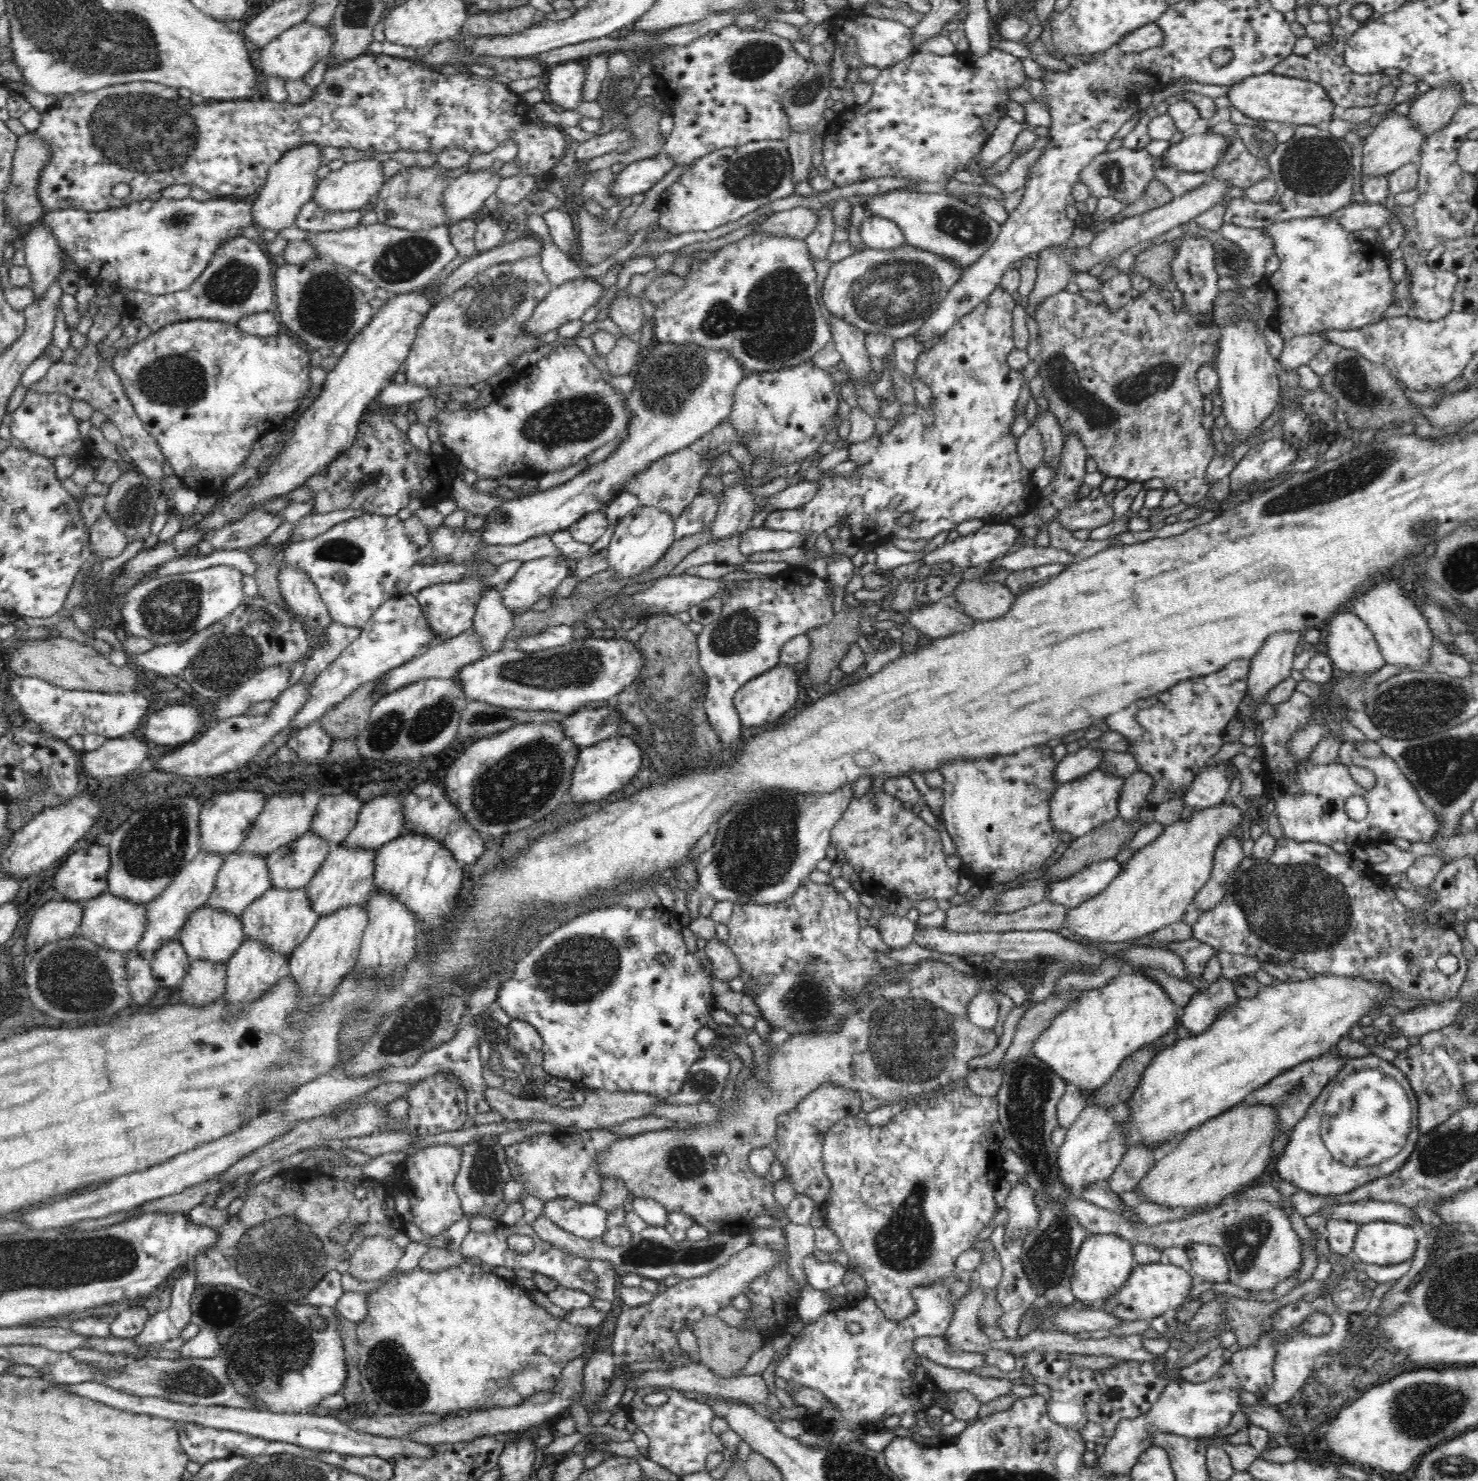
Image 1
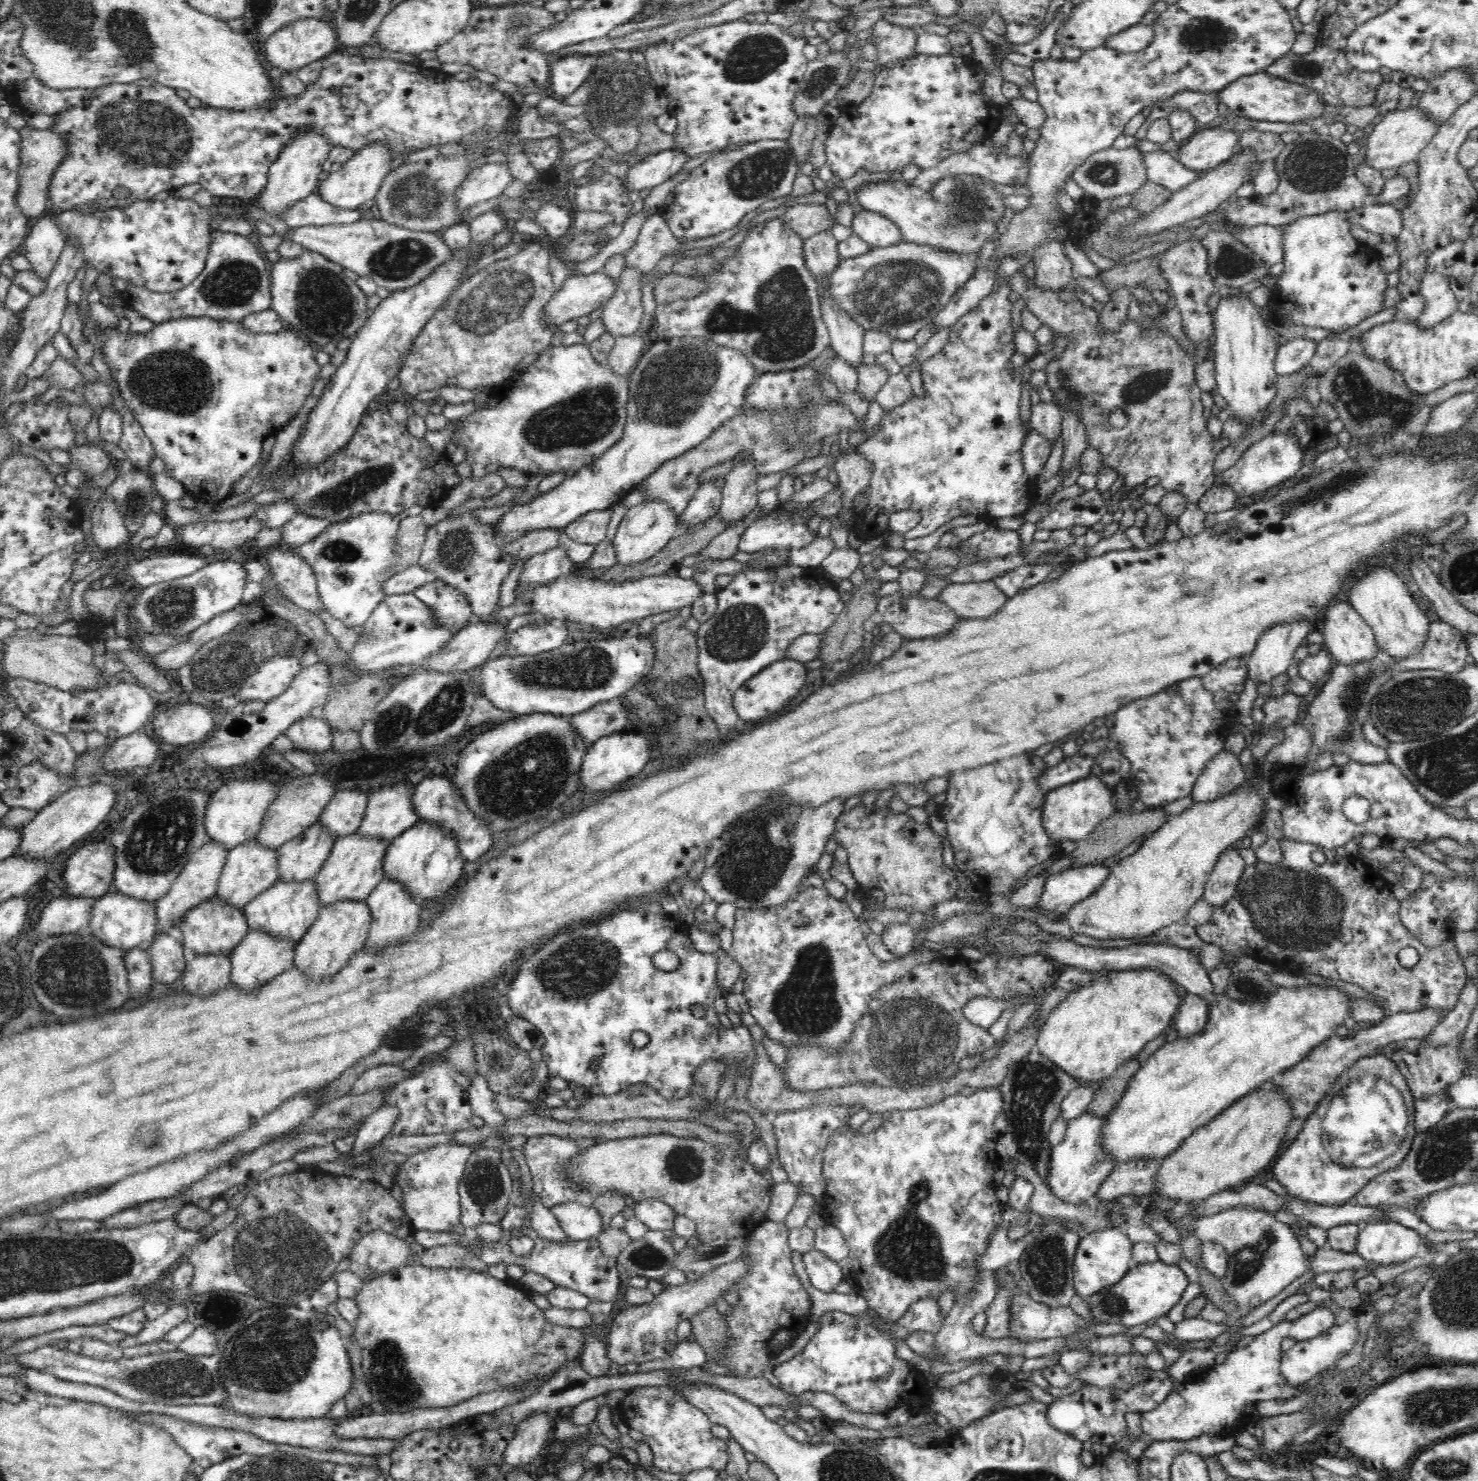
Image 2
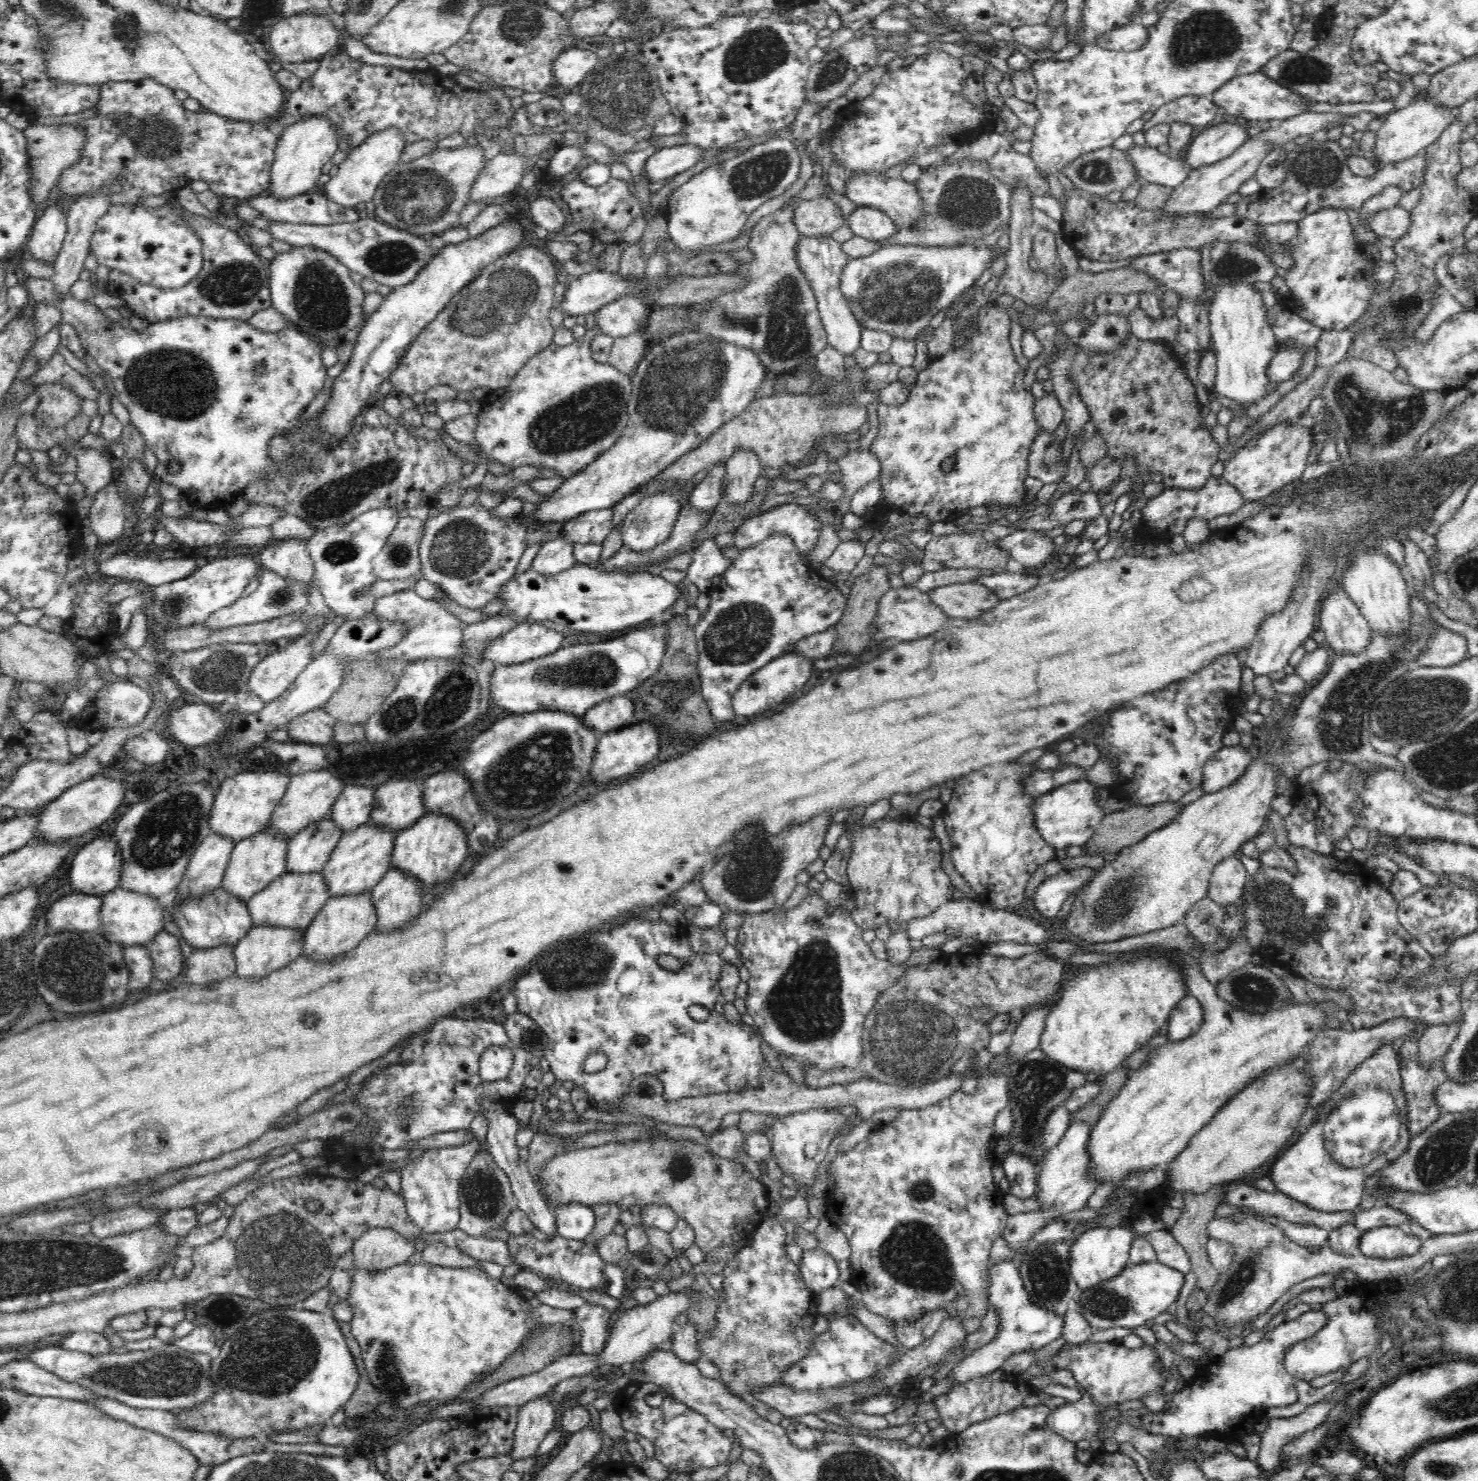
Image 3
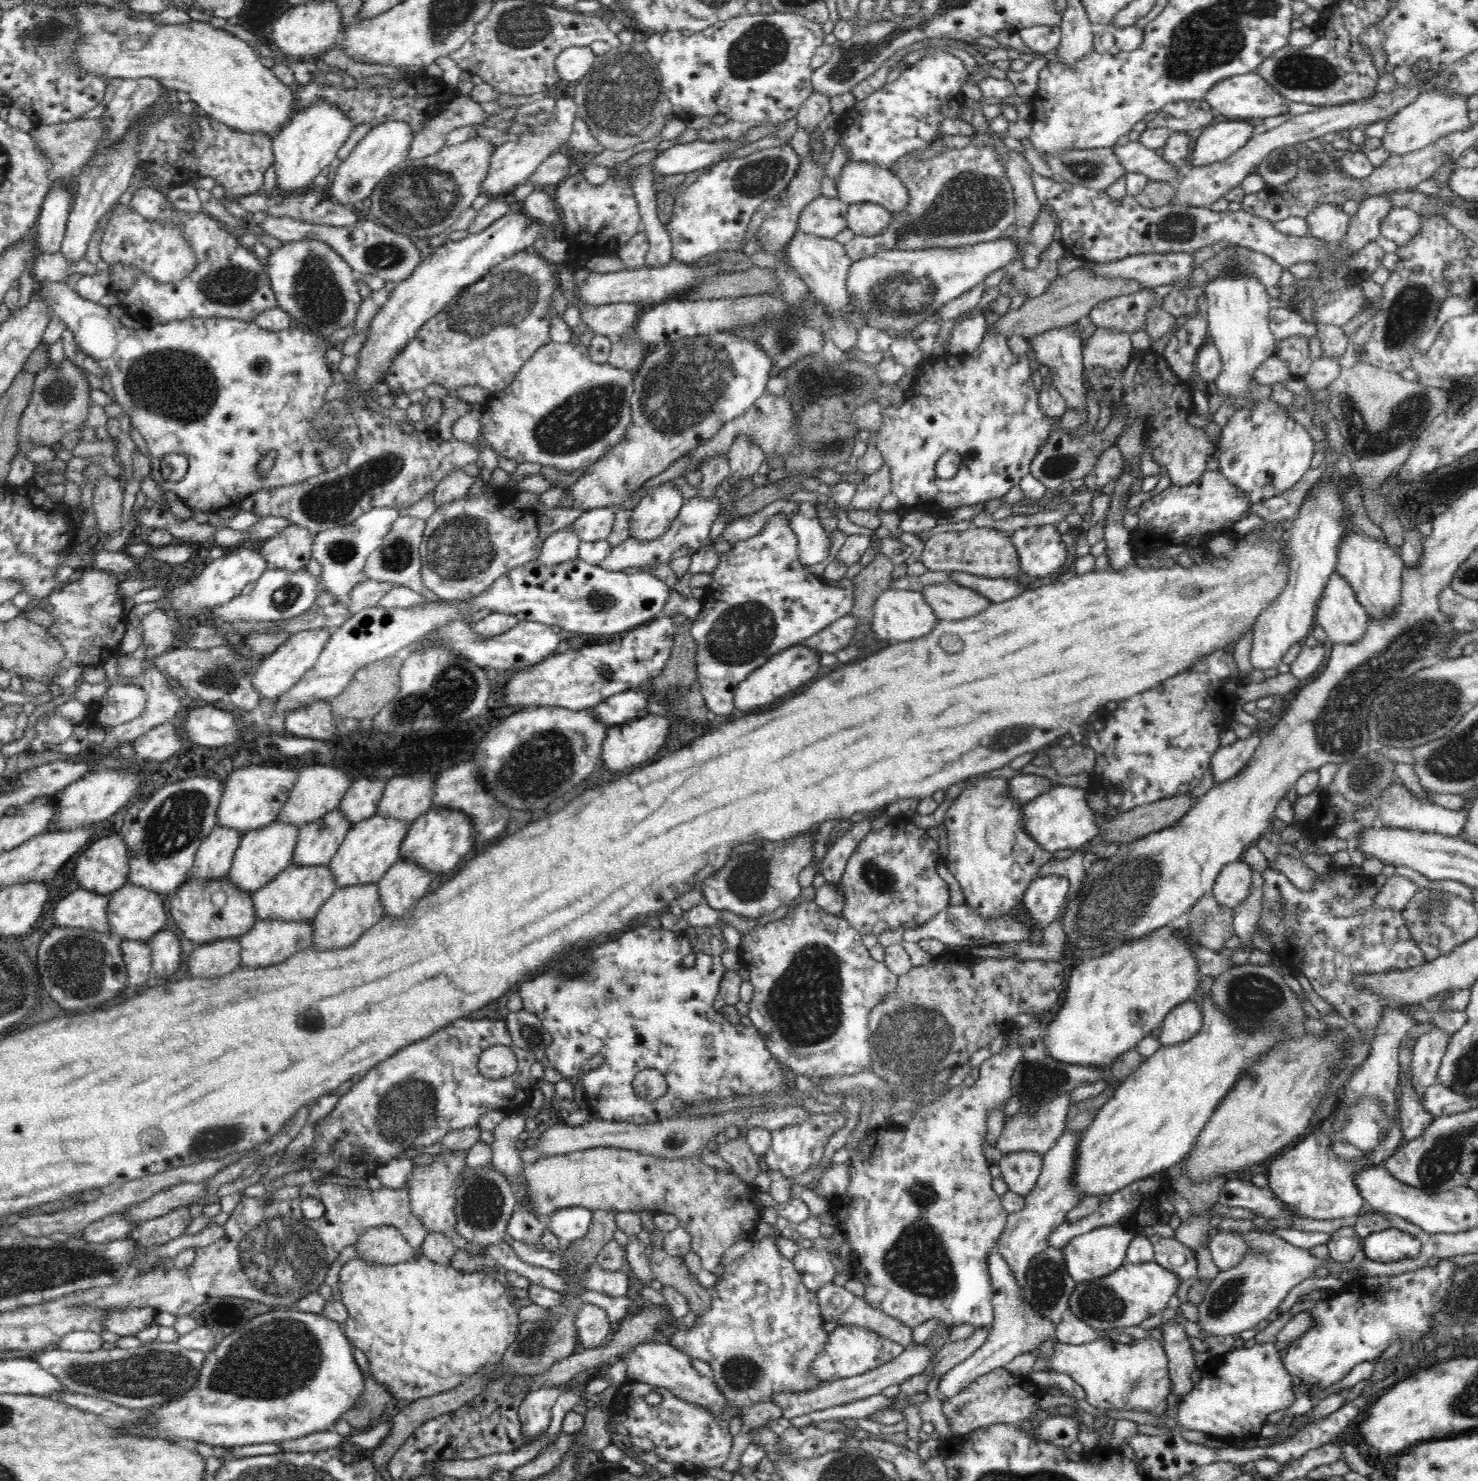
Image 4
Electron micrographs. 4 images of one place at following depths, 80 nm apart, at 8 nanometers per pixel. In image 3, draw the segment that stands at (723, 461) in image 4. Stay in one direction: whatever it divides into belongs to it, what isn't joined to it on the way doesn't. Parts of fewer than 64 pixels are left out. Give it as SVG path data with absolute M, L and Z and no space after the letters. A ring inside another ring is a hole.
M716 464L709 469L708 475L691 492L690 503L696 511L709 511L723 499L724 478L726 477L725 464Z

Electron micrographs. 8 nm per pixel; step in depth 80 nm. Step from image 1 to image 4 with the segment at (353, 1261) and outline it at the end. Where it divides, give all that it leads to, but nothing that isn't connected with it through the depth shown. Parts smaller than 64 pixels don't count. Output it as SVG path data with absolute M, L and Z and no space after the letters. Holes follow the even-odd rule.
M394 1226L369 1228L358 1238L356 1249L358 1257L380 1265L403 1263L417 1254L402 1232Z

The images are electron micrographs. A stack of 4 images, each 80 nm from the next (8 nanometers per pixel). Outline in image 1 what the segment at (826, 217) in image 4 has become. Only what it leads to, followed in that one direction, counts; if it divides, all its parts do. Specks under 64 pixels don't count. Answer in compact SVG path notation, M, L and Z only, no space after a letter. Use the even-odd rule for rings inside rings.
M796 206L773 214L756 226L752 233L762 231L768 233L768 235L805 240L811 232L814 232L816 222L818 222L816 209Z

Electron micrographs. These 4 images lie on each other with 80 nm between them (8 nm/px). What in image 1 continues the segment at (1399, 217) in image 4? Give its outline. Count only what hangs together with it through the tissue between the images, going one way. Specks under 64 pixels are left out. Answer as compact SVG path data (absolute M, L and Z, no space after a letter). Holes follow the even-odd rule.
M1352 203L1340 210L1336 210L1330 217L1342 223L1344 229L1353 233L1355 230L1380 230L1384 224L1390 223L1392 213L1386 207L1386 203Z

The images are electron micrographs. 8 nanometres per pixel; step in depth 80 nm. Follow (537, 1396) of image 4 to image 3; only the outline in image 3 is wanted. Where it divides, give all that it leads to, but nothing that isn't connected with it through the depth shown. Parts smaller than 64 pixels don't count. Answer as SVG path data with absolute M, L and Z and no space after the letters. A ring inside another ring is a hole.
M546 1395L534 1397L518 1408L515 1444L510 1453L515 1460L532 1457L538 1452L541 1442L555 1426L554 1408Z

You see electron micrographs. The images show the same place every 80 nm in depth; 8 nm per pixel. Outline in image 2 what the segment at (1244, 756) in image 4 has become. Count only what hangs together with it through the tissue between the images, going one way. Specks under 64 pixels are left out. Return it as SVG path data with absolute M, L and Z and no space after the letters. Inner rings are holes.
M1224 749L1211 758L1192 788L1192 799L1213 801L1239 788L1245 782L1246 774L1238 756Z

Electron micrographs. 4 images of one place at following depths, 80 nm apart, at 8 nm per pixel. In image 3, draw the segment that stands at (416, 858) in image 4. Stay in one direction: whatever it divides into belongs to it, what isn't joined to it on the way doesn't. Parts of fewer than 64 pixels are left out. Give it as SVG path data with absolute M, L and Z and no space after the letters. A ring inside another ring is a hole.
M426 811L412 826L396 836L390 866L416 875L424 890L432 884L446 882L453 873L458 872L467 856L468 837L464 827L454 817Z

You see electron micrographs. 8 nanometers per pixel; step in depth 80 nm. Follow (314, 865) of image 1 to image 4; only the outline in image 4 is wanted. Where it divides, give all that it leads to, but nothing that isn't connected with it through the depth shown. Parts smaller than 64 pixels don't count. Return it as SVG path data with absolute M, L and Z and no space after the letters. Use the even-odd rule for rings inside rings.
M340 808L305 824L298 832L292 863L304 866L329 864L352 827Z

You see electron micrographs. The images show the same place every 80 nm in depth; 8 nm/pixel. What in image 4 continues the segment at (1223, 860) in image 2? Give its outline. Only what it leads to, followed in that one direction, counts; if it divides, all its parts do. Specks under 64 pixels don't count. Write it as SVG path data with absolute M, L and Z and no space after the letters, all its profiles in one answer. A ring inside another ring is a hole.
M1243 860L1226 864L1220 868L1213 886L1213 895L1224 909L1238 908L1250 894L1252 869Z

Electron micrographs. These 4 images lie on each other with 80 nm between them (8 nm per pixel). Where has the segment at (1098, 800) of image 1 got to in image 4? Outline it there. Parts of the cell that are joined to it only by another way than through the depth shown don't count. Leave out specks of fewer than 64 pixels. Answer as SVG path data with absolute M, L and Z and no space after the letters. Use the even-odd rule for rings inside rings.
M1065 785L1051 786L1045 793L1025 802L1021 806L1022 824L1030 838L1039 844L1046 852L1058 852L1058 850L1080 849L1086 842L1096 838L1099 834L1100 825L1096 824L1094 810L1086 803L1086 795L1091 789L1070 787Z

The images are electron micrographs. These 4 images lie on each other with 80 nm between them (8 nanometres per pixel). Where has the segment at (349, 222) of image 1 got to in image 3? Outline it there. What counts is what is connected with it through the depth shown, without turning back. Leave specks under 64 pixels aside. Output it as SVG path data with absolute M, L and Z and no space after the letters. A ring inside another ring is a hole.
M304 193L287 199L262 194L245 200L273 221L328 225L357 221L362 214L355 208L346 208L328 199L325 194Z

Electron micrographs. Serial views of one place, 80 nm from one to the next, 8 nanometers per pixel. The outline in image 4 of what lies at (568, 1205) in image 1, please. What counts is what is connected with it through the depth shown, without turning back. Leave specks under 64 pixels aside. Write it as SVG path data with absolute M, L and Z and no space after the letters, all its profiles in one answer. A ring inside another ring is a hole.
M581 1206L562 1208L550 1215L548 1228L562 1243L569 1243L586 1236L592 1224L592 1214L592 1210Z

